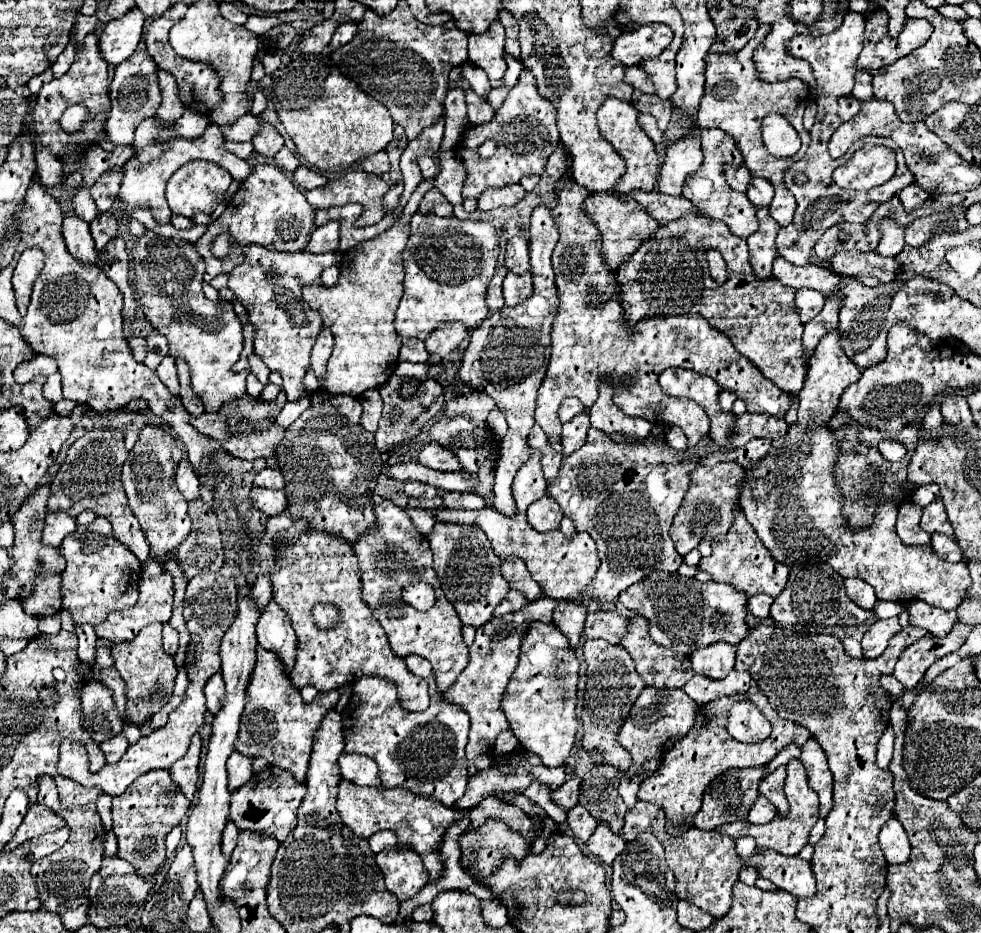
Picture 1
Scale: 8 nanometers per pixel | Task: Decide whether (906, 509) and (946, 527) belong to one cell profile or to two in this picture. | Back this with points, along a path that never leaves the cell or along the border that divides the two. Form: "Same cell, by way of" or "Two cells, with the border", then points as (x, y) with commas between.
Two cells, with the border (923, 509), (920, 526), (922, 527), (922, 530), (929, 532), (931, 535)

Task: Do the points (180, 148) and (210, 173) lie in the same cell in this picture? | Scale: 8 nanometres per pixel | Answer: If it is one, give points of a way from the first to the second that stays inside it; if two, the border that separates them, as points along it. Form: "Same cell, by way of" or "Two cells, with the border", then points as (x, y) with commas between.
Two cells, with the border (173, 213), (168, 206), (165, 189), (172, 174), (175, 174), (184, 164), (188, 164), (192, 160), (213, 162), (225, 168), (232, 175), (233, 179)

